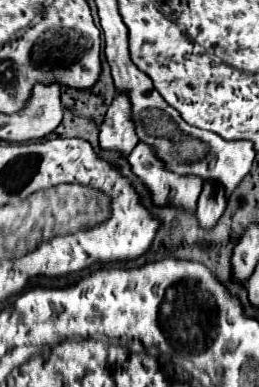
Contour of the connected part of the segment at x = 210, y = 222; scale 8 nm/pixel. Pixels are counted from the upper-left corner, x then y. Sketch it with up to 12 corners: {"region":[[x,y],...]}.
{"region":[[204,184],[196,220],[202,230],[216,226],[226,208],[224,192]]}

